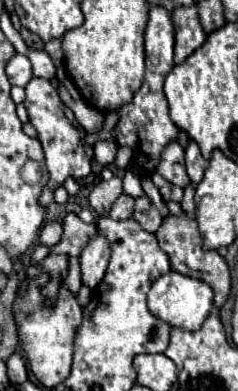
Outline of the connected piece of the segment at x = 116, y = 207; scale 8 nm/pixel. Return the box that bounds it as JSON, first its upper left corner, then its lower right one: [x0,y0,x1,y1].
[109,195,133,219]

